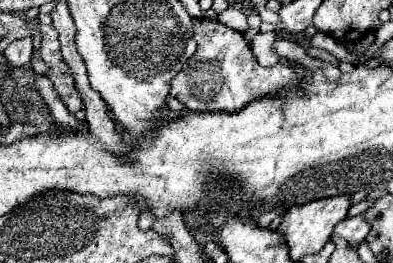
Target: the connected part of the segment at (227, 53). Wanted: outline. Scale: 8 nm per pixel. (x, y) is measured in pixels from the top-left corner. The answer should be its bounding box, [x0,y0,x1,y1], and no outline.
[171,18,301,112]

